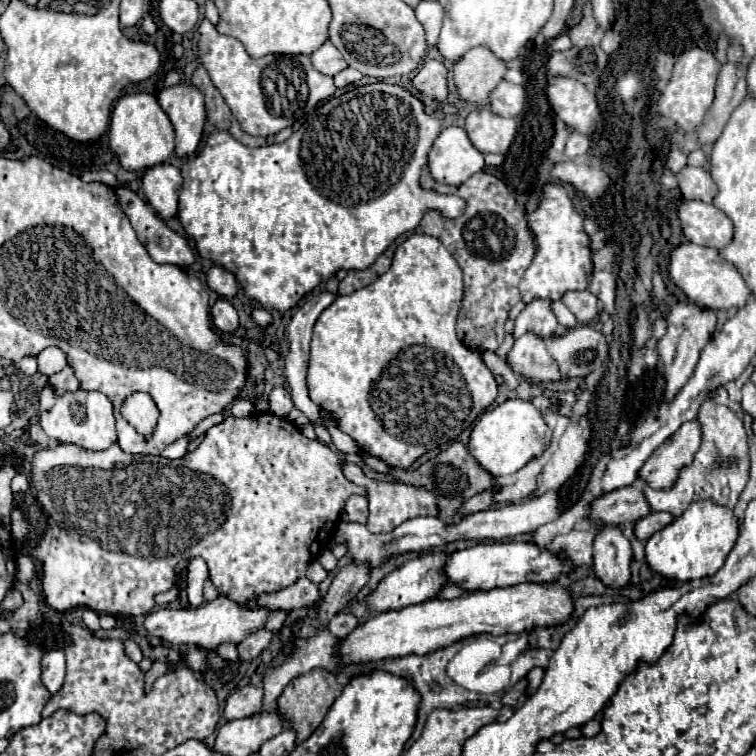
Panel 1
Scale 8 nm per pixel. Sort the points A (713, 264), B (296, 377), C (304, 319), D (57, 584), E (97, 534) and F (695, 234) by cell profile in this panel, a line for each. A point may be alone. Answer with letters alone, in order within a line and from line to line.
A
B C
D E
F

